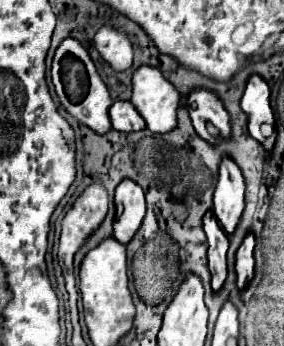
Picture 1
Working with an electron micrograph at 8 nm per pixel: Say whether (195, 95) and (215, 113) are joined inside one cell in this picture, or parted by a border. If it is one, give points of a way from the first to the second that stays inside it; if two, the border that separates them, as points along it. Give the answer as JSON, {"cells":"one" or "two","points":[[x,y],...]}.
{"cells":"one","points":[[212,114]]}

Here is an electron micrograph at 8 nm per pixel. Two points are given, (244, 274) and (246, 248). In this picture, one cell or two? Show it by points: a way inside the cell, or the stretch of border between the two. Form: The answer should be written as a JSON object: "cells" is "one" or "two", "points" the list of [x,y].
{"cells":"one","points":[[242,260]]}

